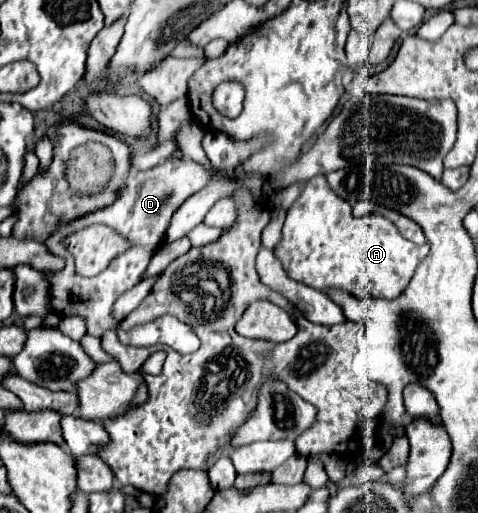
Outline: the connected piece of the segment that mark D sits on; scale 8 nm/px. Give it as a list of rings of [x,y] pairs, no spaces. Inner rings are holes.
[[[168,158],[166,162],[138,172],[134,176],[128,178],[126,186],[122,188],[118,200],[108,206],[106,210],[98,210],[94,214],[88,214],[86,218],[78,218],[78,222],[72,222],[70,226],[62,226],[58,228],[44,244],[52,250],[52,254],[60,256],[66,260],[66,266],[62,272],[58,274],[50,274],[50,282],[52,282],[52,298],[54,298],[54,312],[58,312],[60,316],[84,316],[86,324],[88,324],[88,334],[90,336],[102,336],[104,330],[108,328],[116,328],[118,320],[114,320],[110,316],[112,304],[116,302],[116,298],[130,290],[132,286],[136,286],[140,282],[142,272],[146,270],[154,250],[160,246],[162,242],[162,234],[166,232],[166,226],[170,222],[170,216],[174,214],[174,210],[178,210],[178,206],[192,194],[200,192],[208,182],[210,182],[210,174],[214,174],[212,170],[206,170],[200,162],[192,160],[192,158]],[[94,224],[106,224],[110,228],[114,228],[116,232],[120,232],[122,236],[126,236],[132,242],[132,248],[118,256],[106,272],[94,276],[94,278],[84,278],[80,274],[74,272],[72,266],[72,256],[68,254],[68,250],[64,248],[62,240],[68,238],[70,234],[94,226]]]

